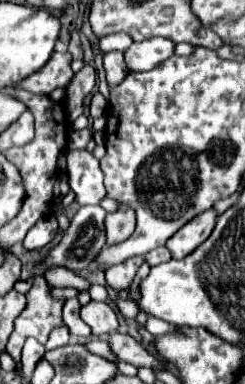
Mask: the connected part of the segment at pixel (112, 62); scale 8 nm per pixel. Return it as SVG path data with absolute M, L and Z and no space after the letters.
M121 51L105 53L105 55L103 55L103 67L105 67L105 73L107 73L107 83L109 83L109 87L119 85L119 83L125 79L125 75L127 75L127 67L125 67L123 53L121 53Z

